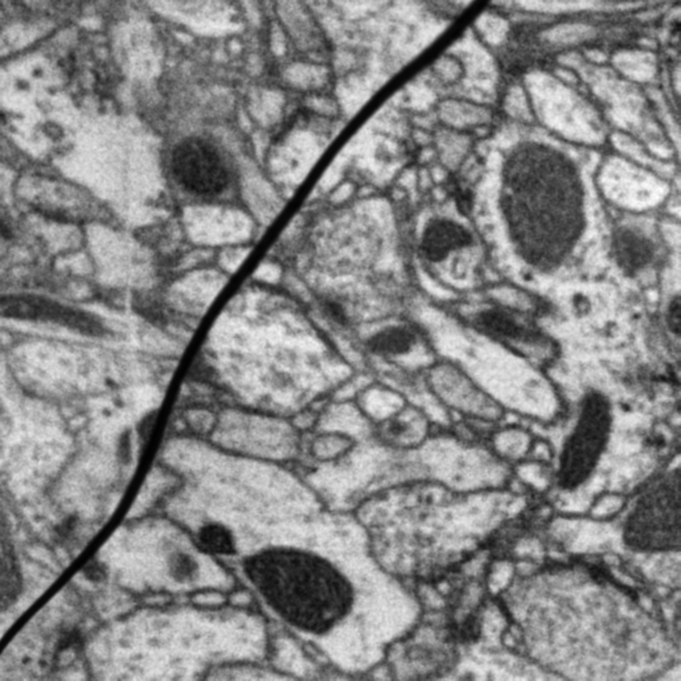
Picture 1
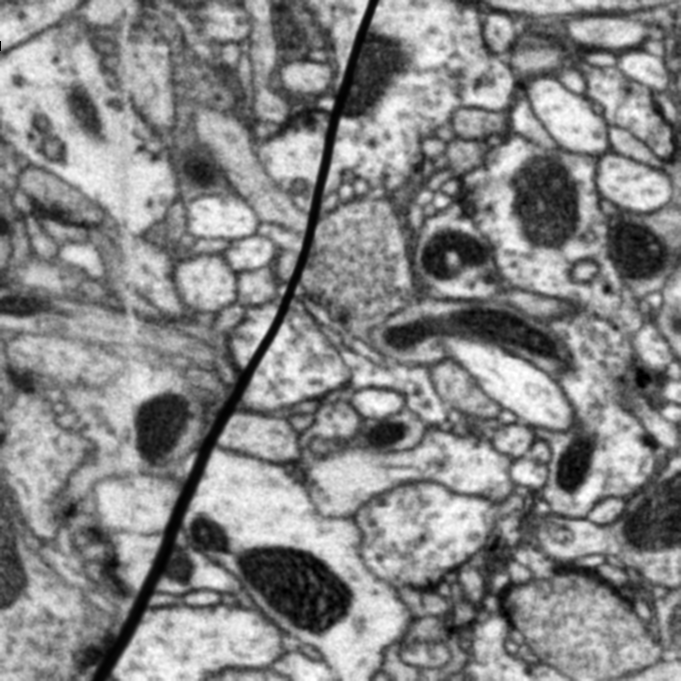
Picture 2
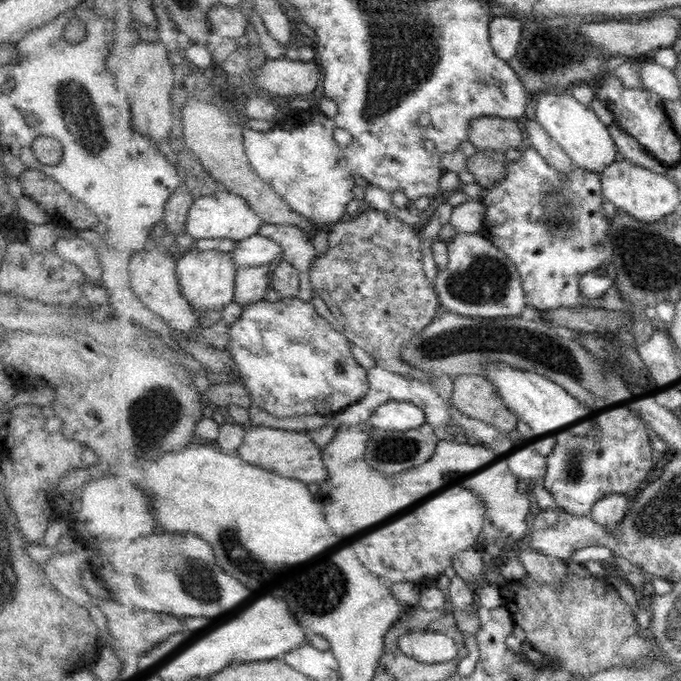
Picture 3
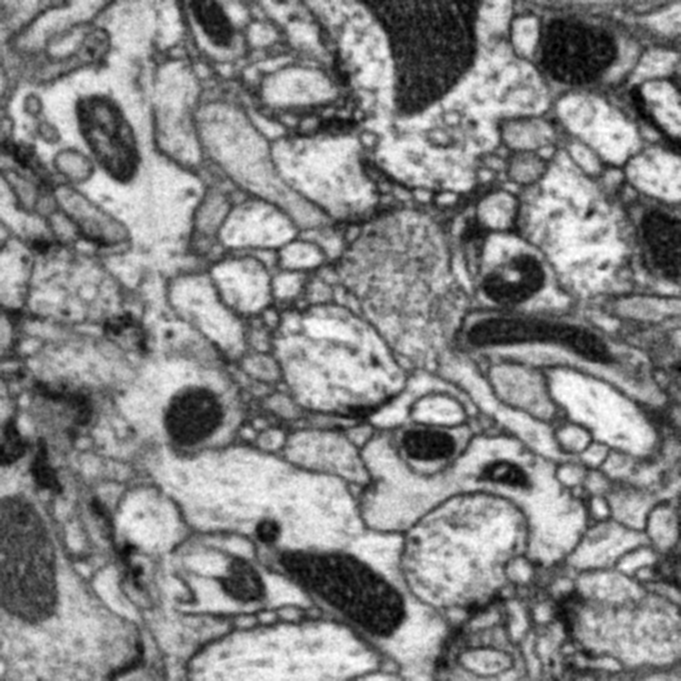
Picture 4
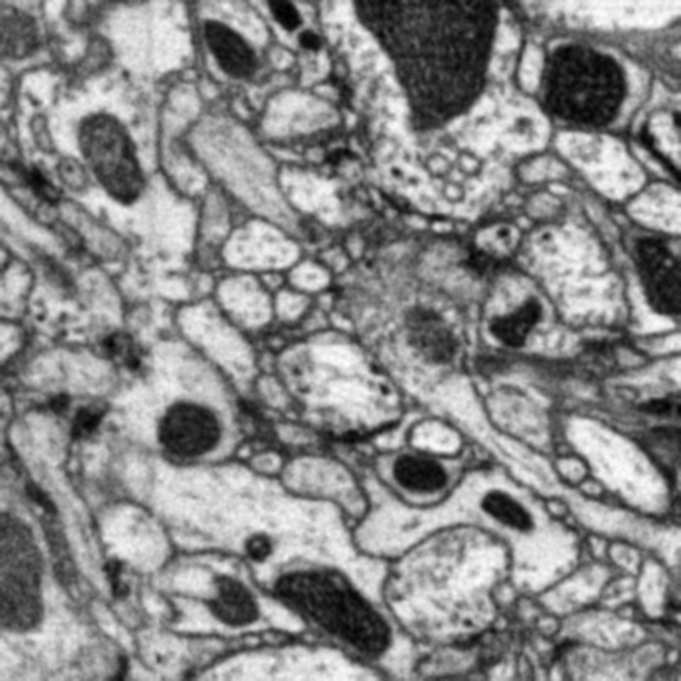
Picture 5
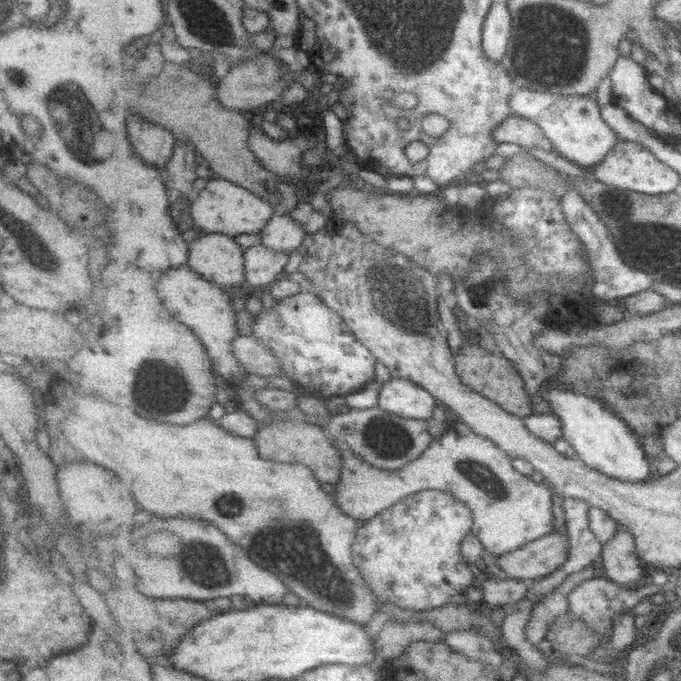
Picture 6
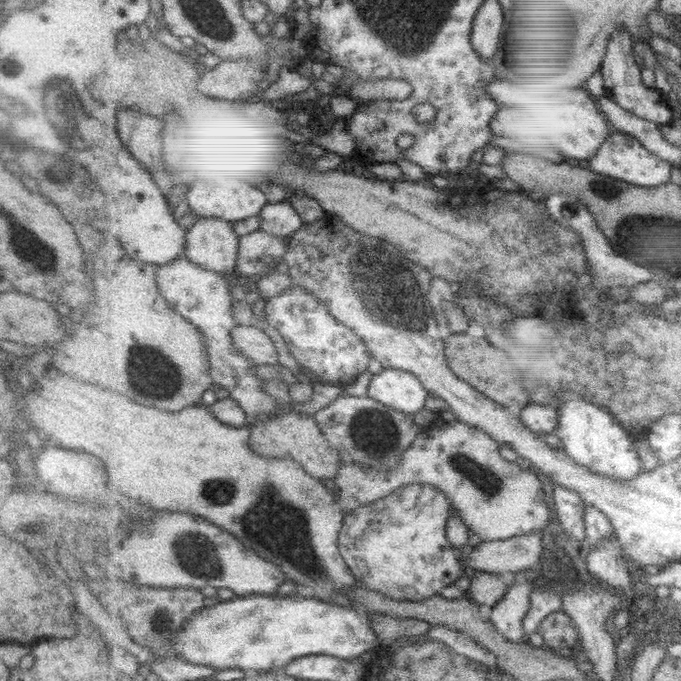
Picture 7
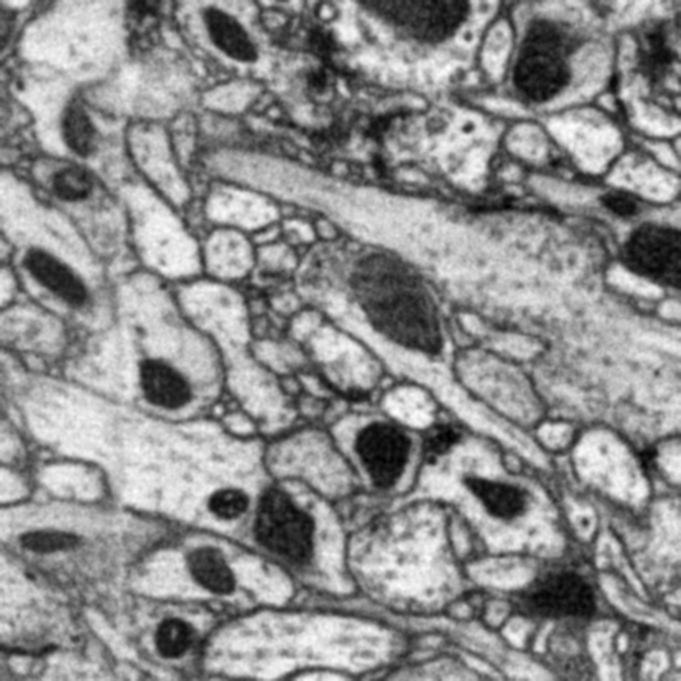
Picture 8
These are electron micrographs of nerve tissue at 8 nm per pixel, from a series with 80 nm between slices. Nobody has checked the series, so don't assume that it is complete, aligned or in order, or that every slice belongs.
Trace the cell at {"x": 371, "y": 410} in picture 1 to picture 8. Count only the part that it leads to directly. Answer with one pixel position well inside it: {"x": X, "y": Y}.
{"x": 411, "y": 406}

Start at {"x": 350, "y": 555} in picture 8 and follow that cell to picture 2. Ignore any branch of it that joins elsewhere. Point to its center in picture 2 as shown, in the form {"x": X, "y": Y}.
{"x": 416, "y": 534}

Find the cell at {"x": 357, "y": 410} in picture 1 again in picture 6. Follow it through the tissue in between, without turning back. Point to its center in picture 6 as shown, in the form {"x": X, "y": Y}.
{"x": 510, "y": 510}

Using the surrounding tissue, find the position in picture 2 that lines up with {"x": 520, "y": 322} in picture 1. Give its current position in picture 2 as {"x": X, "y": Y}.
{"x": 516, "y": 323}

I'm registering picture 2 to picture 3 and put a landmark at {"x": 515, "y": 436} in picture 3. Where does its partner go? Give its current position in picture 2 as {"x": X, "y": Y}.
{"x": 501, "y": 422}

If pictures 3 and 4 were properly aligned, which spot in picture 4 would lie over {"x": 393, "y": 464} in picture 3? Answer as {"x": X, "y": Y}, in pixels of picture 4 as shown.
{"x": 430, "y": 459}

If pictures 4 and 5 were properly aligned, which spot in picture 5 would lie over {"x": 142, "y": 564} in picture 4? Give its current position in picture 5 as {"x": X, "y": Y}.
{"x": 130, "y": 582}

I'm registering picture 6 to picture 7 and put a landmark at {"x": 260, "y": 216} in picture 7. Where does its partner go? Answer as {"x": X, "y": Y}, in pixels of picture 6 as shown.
{"x": 270, "y": 227}

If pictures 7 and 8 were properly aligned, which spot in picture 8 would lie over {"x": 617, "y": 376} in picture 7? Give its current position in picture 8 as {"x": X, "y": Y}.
{"x": 626, "y": 392}

